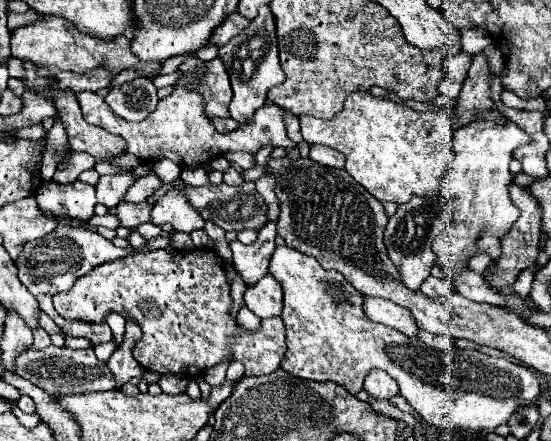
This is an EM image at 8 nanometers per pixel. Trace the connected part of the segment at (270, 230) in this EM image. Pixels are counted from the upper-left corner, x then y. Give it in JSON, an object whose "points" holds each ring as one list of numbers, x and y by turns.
{"points":[[267,222,259,230,259,238,255,244,245,246,239,240,229,242,229,248,233,252,233,266,243,278,247,288,257,284,267,274,269,260,275,250,275,236,277,236,277,222]]}

